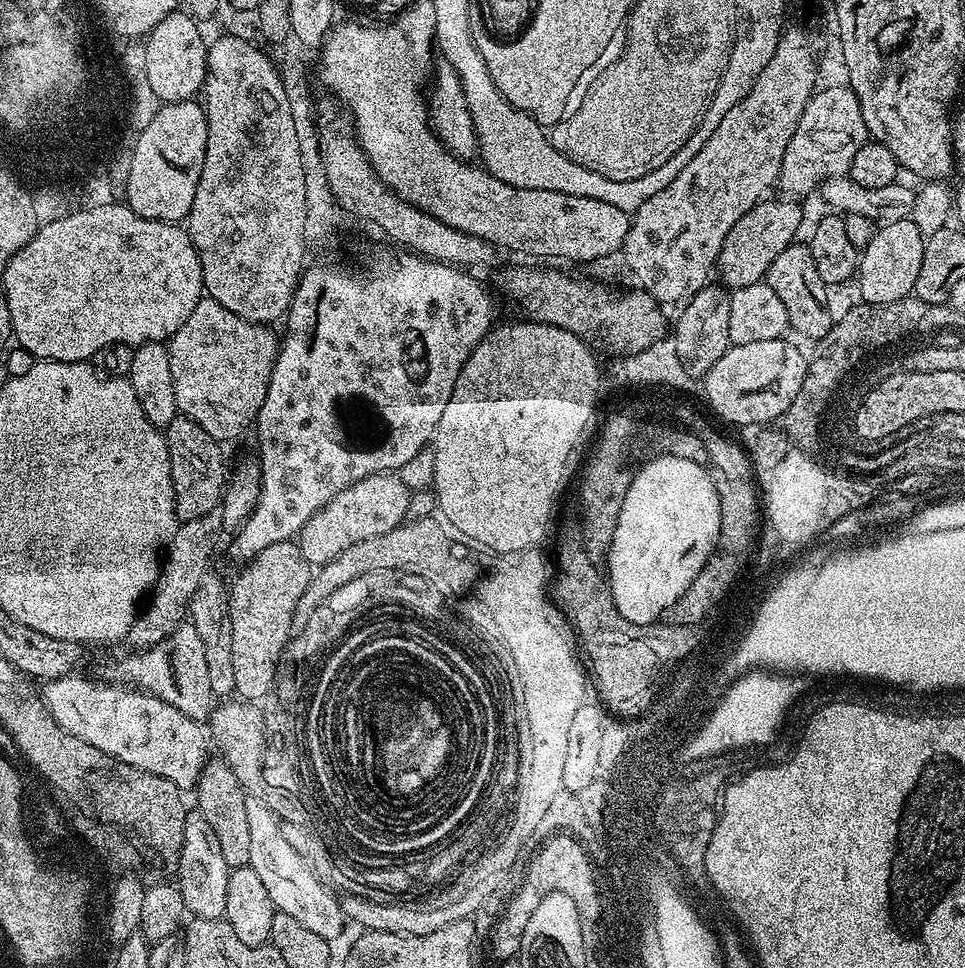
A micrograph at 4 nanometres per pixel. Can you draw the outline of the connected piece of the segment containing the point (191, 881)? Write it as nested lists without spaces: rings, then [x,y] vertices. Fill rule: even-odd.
[[[199,810],[189,811],[186,818],[186,838],[182,842],[179,872],[178,887],[187,911],[202,920],[221,919],[226,906],[229,866],[226,858],[222,858],[222,849],[218,846],[218,837],[214,835],[214,830],[210,830],[210,822],[206,822]]]

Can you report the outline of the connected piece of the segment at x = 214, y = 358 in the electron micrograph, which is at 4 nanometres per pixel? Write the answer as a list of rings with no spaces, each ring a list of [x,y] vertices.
[[[205,295],[194,306],[194,311],[182,326],[167,341],[170,354],[170,374],[174,374],[174,394],[176,395],[177,413],[191,418],[206,430],[214,439],[227,442],[244,431],[251,429],[256,422],[257,414],[266,402],[266,390],[270,386],[270,376],[276,365],[276,356],[280,352],[278,336],[266,324],[251,324],[249,320],[230,314],[226,306],[214,302],[214,298]]]

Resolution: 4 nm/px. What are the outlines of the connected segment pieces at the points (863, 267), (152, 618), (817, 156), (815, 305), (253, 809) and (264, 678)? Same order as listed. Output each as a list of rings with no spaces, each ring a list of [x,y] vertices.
[[[910,218],[902,222],[890,222],[877,227],[870,246],[860,253],[858,285],[861,301],[866,304],[886,304],[913,295],[912,287],[918,282],[918,270],[922,267],[922,250],[925,237]]]
[[[214,507],[207,514],[199,518],[185,520],[177,525],[175,534],[166,545],[164,561],[161,565],[160,574],[156,583],[153,584],[152,593],[137,615],[135,623],[127,634],[127,643],[132,644],[136,650],[147,650],[165,638],[185,621],[188,606],[193,600],[194,594],[201,585],[202,578],[209,575],[210,564],[218,544],[220,531],[225,531],[226,521],[224,518],[224,507]]]
[[[847,86],[823,88],[813,92],[806,102],[806,110],[802,110],[802,118],[798,118],[794,138],[790,138],[790,146],[786,146],[786,154],[782,156],[778,188],[784,191],[781,193],[785,197],[801,198],[811,192],[813,195],[831,176],[845,175],[850,162],[854,162],[854,154],[869,143],[862,106],[852,89]]]
[[[794,242],[786,246],[786,250],[782,250],[778,258],[774,258],[766,283],[782,300],[788,315],[788,327],[792,332],[796,331],[798,335],[805,336],[811,342],[817,342],[832,329],[834,313],[828,309],[830,288],[822,282],[822,278],[818,278],[814,254],[808,249],[807,243]]]
[[[252,793],[245,795],[244,801],[250,835],[249,867],[265,884],[266,894],[270,895],[273,907],[297,919],[306,930],[313,931],[323,940],[336,942],[346,925],[339,897],[327,884],[320,882],[310,862],[298,854],[285,827],[280,826],[269,801]]]
[[[295,539],[279,540],[266,550],[243,565],[240,577],[231,581],[228,593],[228,609],[230,610],[230,638],[234,638],[234,686],[235,695],[245,702],[260,702],[274,688],[278,680],[278,669],[281,667],[280,655],[285,655],[290,641],[293,639],[292,623],[294,610],[302,594],[314,575],[313,565],[302,558],[302,550]]]

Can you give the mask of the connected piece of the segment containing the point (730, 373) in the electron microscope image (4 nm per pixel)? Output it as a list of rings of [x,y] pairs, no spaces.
[[[781,338],[770,341],[751,342],[745,345],[731,345],[726,350],[726,354],[722,354],[722,358],[718,358],[718,362],[714,362],[714,366],[708,373],[702,377],[702,392],[708,395],[708,404],[725,420],[728,424],[737,424],[737,426],[743,426],[746,424],[758,424],[763,426],[771,425],[773,422],[779,421],[783,417],[787,408],[793,402],[795,395],[798,394],[799,388],[803,384],[804,375],[808,370],[808,364],[806,363],[806,356],[803,356],[798,349],[792,344],[787,344],[787,339]]]

